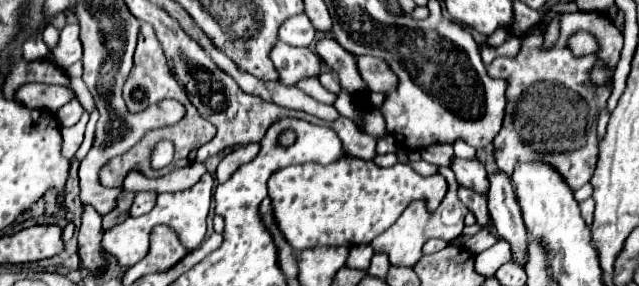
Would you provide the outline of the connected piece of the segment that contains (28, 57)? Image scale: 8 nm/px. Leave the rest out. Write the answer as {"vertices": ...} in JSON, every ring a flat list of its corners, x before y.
{"vertices":[[41,33,29,37,25,43,23,43,23,59,25,61,37,61,41,57,45,57,49,53,49,49,45,47,43,39,41,39]]}

